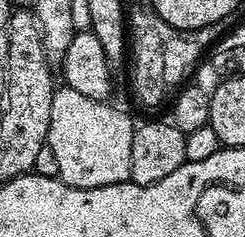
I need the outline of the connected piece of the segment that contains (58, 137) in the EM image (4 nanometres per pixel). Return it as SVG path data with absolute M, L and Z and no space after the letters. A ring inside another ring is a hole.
M61 86L56 89L50 106L49 134L47 148L51 152L58 179L69 186L79 189L96 189L97 186L109 186L126 183L131 177L132 134L135 121L125 112L111 108L110 103L80 94L77 90Z

